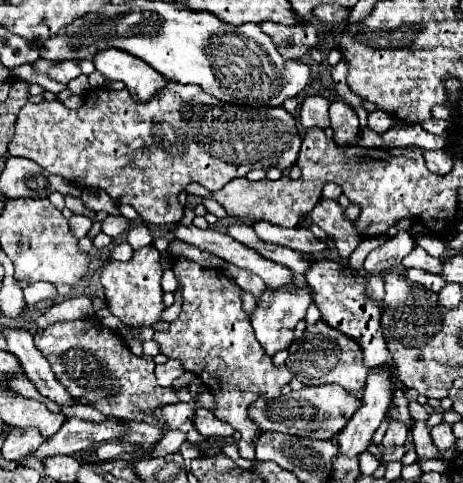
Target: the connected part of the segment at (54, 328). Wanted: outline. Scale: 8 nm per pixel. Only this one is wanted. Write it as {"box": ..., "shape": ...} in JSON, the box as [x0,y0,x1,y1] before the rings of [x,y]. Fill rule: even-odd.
{"box":[34,317,178,425],"shape":[[[96,317],[54,323],[42,333],[36,333],[34,343],[50,361],[56,379],[66,385],[66,391],[72,397],[82,397],[82,403],[94,403],[96,409],[104,409],[100,411],[104,415],[146,421],[154,425],[154,421],[146,417],[146,409],[156,409],[158,405],[178,401],[172,387],[160,387],[156,383],[154,361],[136,357],[116,333],[112,333],[108,327],[102,329]],[[110,395],[118,395],[120,405],[102,405]]]}

